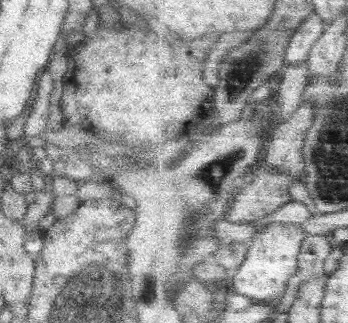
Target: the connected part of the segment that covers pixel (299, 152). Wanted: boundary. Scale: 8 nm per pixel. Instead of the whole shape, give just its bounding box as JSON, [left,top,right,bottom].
[261,102,316,178]

